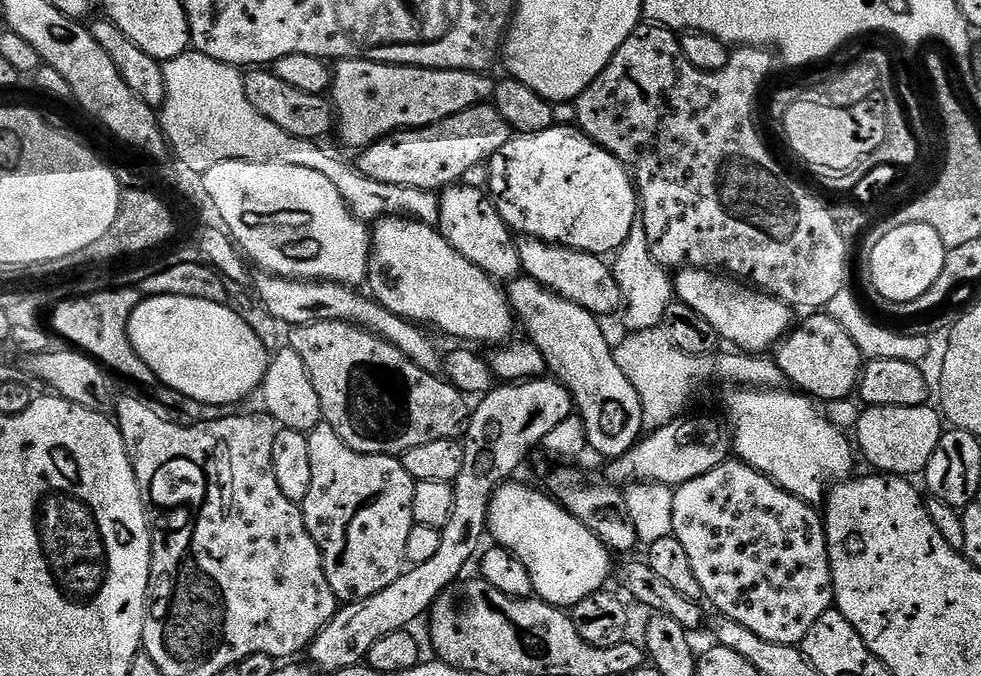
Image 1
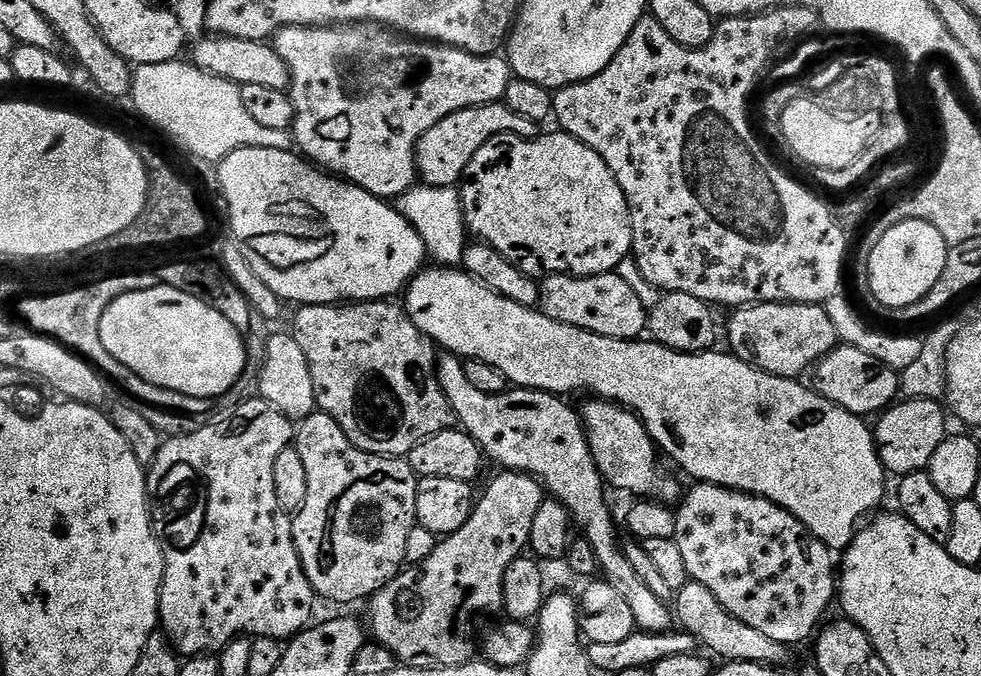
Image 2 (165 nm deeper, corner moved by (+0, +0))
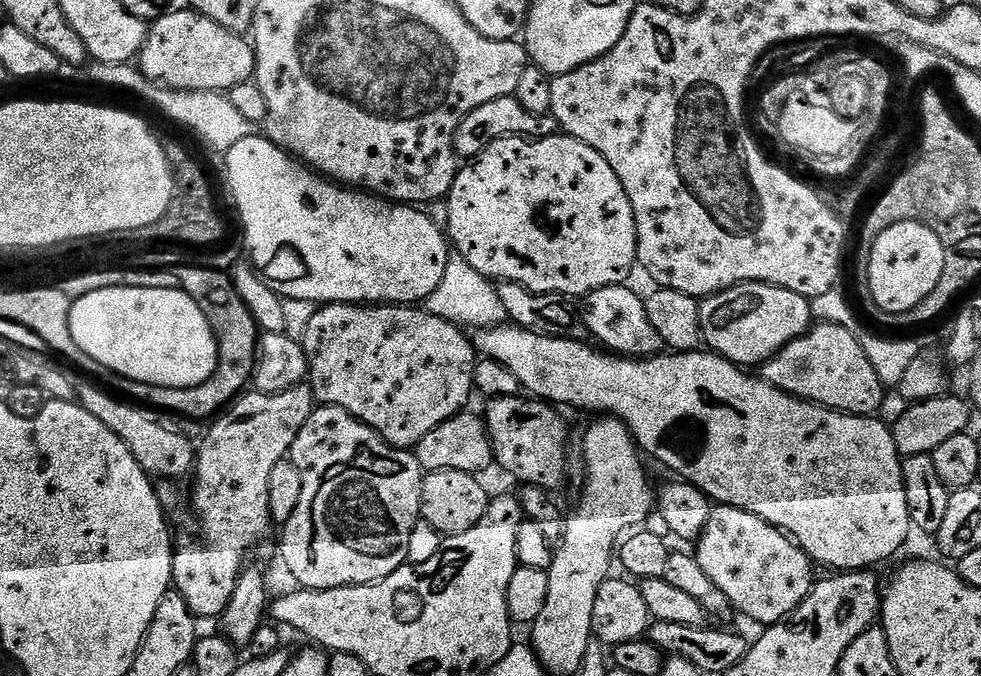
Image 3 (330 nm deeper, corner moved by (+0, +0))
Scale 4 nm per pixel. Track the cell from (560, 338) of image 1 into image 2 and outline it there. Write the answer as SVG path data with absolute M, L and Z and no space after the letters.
M592 398L587 402L589 404L582 408L584 433L588 436L592 457L604 477L605 485L636 496L632 498L651 498L665 506L675 505L681 499L682 487L674 477L656 468L658 449L652 443L644 423L634 412L613 401Z

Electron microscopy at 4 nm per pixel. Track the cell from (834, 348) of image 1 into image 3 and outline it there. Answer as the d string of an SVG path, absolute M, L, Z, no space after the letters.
M748 282L736 284L713 296L700 300L703 343L717 356L724 356L734 365L763 366L777 356L790 342L805 336L813 327L812 301L782 286Z

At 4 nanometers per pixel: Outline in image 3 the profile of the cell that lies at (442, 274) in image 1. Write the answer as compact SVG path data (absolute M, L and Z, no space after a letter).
M497 326L495 328L482 328L475 333L474 343L476 345L476 351L481 357L493 360L494 362L502 362L502 366L506 366L506 370L510 370L510 374L514 374L514 378L518 378L521 389L525 393L531 394L533 397L539 398L553 406L561 406L560 404L569 404L572 408L585 408L588 412L600 412L596 414L611 414L615 419L621 420L625 426L628 427L628 431L632 433L632 439L636 441L636 447L640 449L641 453L645 457L657 460L660 464L665 464L670 471L676 472L675 474L679 479L687 480L689 484L694 485L698 490L702 490L707 494L709 500L715 502L717 505L725 504L726 506L734 506L738 510L746 510L750 514L754 514L758 518L762 518L766 522L770 522L775 528L780 529L782 532L787 532L802 549L810 559L812 559L817 565L825 564L828 570L868 570L873 566L872 564L880 564L883 560L888 560L904 543L908 540L908 531L913 531L914 525L910 518L910 510L908 509L908 499L906 498L906 486L904 485L904 465L902 463L902 457L898 449L896 449L896 443L892 437L892 429L886 423L876 420L880 418L873 418L872 416L849 416L847 412L834 412L830 408L823 408L821 404L813 404L806 400L799 400L796 396L791 396L789 392L783 392L778 390L769 380L761 378L759 375L747 376L747 371L741 370L737 365L732 364L724 356L717 356L715 352L711 350L697 350L694 352L672 352L671 354L661 354L659 356L650 356L647 358L629 358L627 356L621 356L619 354L609 354L607 351L601 350L599 347L591 348L591 343L583 340L567 340L564 336L541 336L539 332L531 332L525 328L518 328L515 326Z

